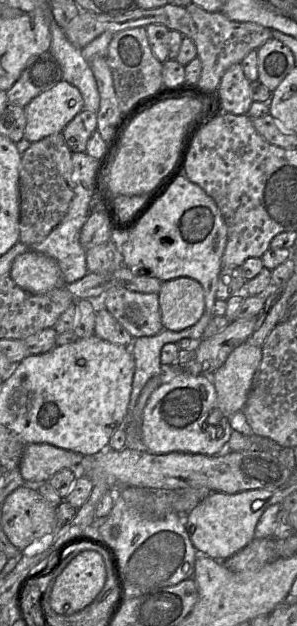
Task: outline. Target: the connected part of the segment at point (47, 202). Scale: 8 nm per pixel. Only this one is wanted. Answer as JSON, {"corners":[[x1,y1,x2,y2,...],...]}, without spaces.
{"corners":[[62,133,31,143,19,165,19,242,32,246,42,242,63,220,74,196,71,151]]}

